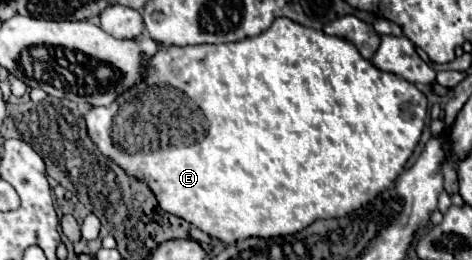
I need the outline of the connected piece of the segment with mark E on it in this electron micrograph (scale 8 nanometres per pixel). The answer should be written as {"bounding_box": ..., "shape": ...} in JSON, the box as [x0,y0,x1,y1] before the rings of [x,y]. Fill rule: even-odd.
{"bounding_box":[83,18,427,244],"shape":[[[275,18],[271,28],[267,28],[259,36],[243,38],[239,42],[197,44],[197,46],[159,44],[159,50],[155,56],[149,58],[143,70],[143,80],[139,84],[123,92],[111,106],[89,108],[83,118],[87,124],[87,134],[91,134],[91,140],[95,142],[97,150],[105,158],[111,158],[111,162],[115,162],[125,174],[131,174],[131,178],[143,178],[143,182],[151,186],[159,202],[159,208],[163,212],[187,220],[189,224],[197,226],[211,238],[219,238],[225,244],[235,244],[237,240],[251,238],[251,236],[273,238],[273,236],[295,234],[307,228],[317,218],[345,216],[361,208],[369,200],[373,200],[383,190],[391,188],[419,142],[425,116],[427,116],[427,98],[415,84],[407,82],[405,78],[399,78],[397,74],[375,68],[345,38],[329,36],[323,30],[307,28],[289,18]],[[179,140],[181,140],[181,150],[163,150],[163,144],[171,146],[171,144],[177,144]]]}

